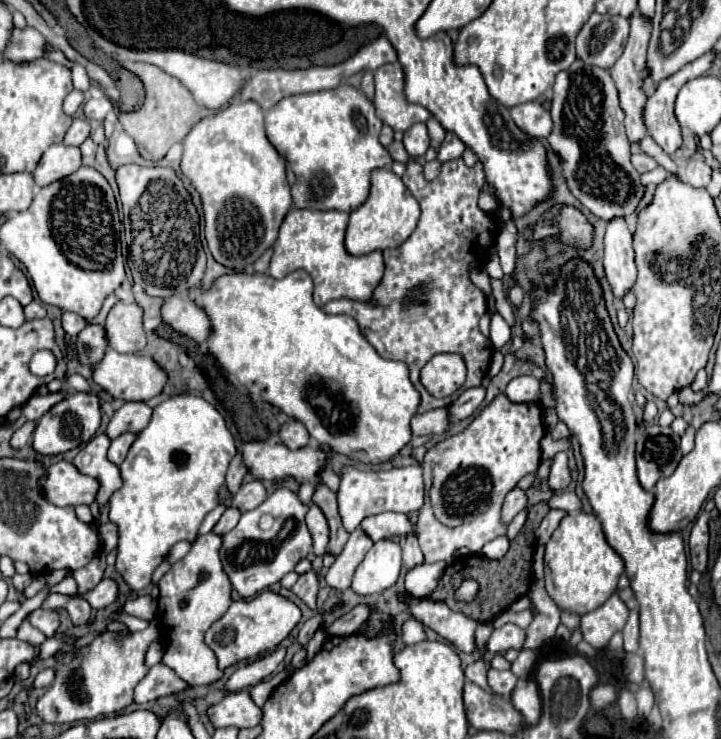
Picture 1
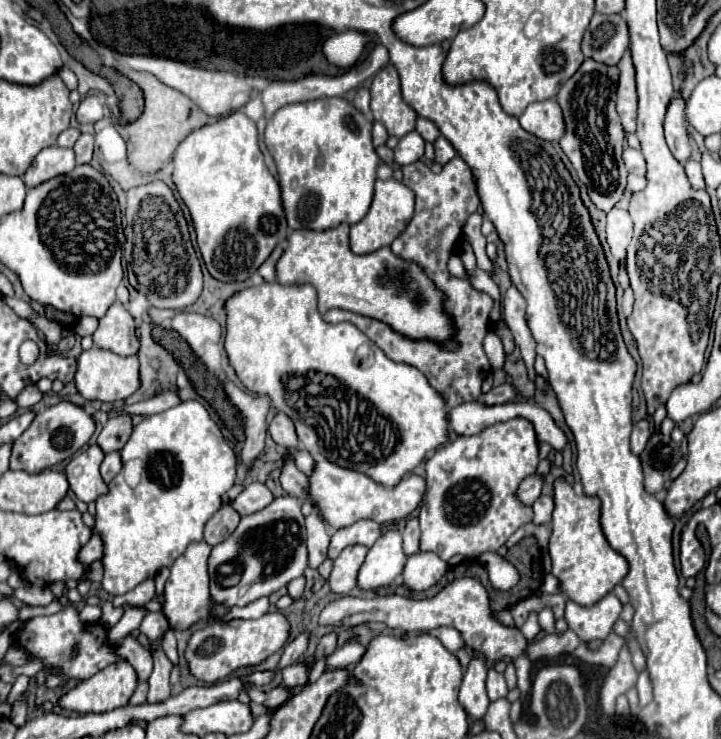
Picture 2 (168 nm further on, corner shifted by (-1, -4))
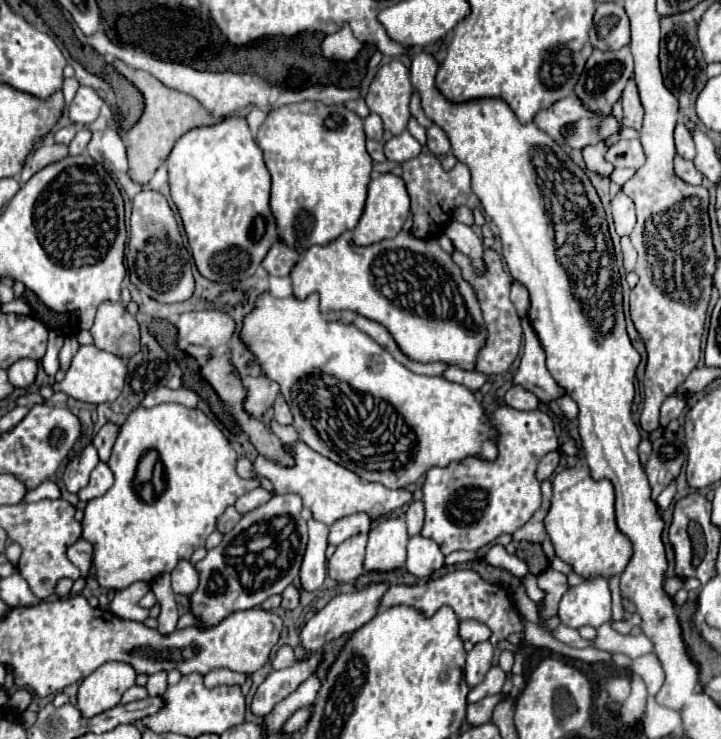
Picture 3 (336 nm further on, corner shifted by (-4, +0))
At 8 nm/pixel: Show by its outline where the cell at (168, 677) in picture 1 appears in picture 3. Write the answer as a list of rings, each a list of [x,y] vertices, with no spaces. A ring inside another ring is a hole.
[[[131,686],[131,688],[123,694],[121,704],[129,704],[129,702],[133,702],[133,700],[143,700],[143,698],[147,698],[147,690],[145,690],[143,686]]]

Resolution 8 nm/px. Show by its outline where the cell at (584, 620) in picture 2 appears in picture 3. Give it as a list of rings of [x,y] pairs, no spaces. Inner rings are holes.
[[[597,576],[579,586],[571,586],[559,602],[559,620],[569,628],[593,626],[611,620],[611,594],[607,580]]]

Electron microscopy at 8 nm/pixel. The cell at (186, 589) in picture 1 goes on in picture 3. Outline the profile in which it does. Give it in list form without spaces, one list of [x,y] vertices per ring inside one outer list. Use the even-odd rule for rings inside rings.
[[[187,560],[179,562],[177,568],[171,572],[171,584],[175,594],[191,594],[191,590],[195,590],[195,586],[199,584],[199,574],[195,574],[193,564],[189,564]]]

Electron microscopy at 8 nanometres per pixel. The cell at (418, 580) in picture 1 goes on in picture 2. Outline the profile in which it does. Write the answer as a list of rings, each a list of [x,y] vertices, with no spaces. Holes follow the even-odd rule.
[[[418,552],[412,554],[404,566],[404,584],[410,590],[422,592],[440,582],[440,578],[446,574],[448,564],[440,560],[434,552]]]

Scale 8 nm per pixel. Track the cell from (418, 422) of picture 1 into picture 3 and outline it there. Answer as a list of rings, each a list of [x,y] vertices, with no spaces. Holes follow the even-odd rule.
[[[515,384],[507,394],[505,394],[505,402],[517,410],[535,410],[539,406],[539,398],[525,390],[521,384]]]

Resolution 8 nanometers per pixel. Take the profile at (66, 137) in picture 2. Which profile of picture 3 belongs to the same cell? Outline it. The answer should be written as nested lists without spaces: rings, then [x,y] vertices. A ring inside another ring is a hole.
[[[69,124],[69,126],[61,128],[61,130],[57,130],[57,132],[55,132],[55,142],[59,142],[59,144],[69,144],[69,142],[71,142],[71,138],[75,136],[75,132],[77,132],[77,128],[75,128],[73,124]]]

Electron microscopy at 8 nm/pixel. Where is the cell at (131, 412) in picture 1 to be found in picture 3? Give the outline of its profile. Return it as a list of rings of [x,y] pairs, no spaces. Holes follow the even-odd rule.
[[[105,424],[95,436],[93,436],[93,444],[99,452],[99,460],[107,462],[107,458],[111,456],[111,446],[115,444],[115,434],[119,432],[119,428],[115,424]]]

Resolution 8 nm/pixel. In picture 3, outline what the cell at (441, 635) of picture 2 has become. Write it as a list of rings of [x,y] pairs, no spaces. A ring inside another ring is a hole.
[[[463,620],[459,624],[459,636],[463,640],[471,640],[473,644],[477,642],[483,642],[483,640],[489,640],[491,638],[491,630],[475,620]]]

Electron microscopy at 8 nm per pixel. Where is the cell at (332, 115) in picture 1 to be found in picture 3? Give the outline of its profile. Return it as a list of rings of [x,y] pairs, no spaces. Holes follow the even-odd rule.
[[[313,100],[285,104],[267,114],[255,142],[263,150],[263,160],[271,174],[269,206],[283,244],[303,254],[307,248],[315,244],[325,246],[357,226],[359,214],[363,214],[363,198],[367,198],[367,182],[373,168],[373,160],[365,150],[363,120],[357,114],[351,114],[343,104],[325,106]]]

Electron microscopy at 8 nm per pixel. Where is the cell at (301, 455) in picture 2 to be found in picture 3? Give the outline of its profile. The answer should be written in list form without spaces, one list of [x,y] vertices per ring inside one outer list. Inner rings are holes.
[[[271,420],[271,430],[279,436],[279,440],[281,442],[295,442],[295,438],[299,438],[299,434],[297,434],[297,430],[291,426],[291,424],[287,424],[287,426],[283,426],[283,424],[279,424],[277,420]]]

